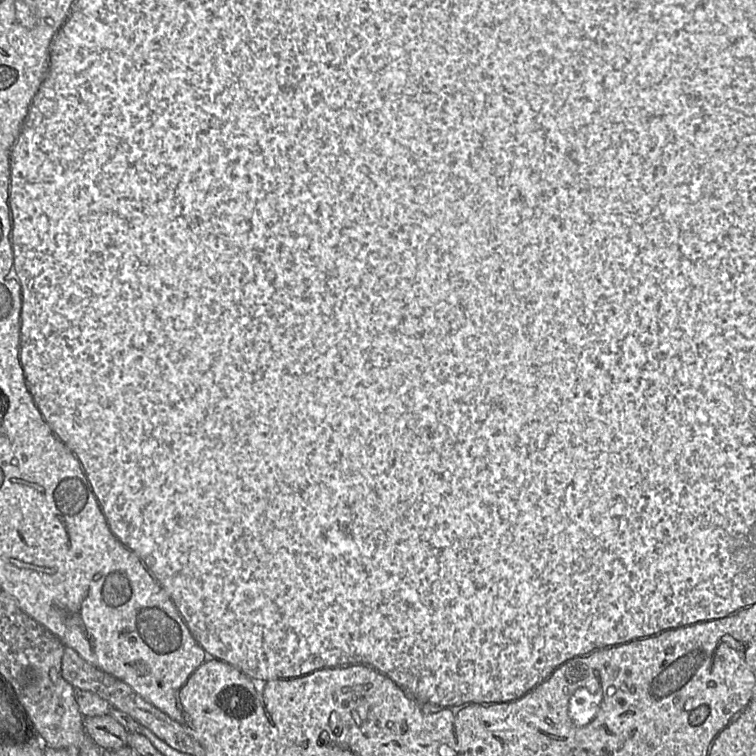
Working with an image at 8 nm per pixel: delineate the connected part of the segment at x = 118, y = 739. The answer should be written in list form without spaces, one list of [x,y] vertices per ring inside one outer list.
[[[110,714],[85,717],[86,734],[101,750],[118,750],[127,745],[128,731]]]

